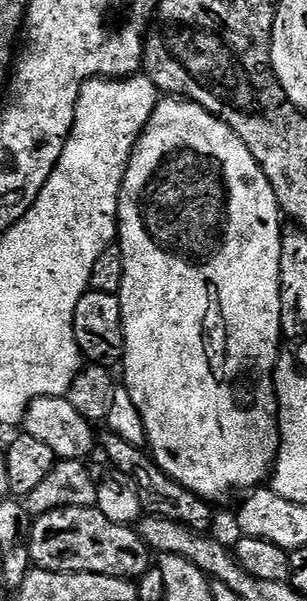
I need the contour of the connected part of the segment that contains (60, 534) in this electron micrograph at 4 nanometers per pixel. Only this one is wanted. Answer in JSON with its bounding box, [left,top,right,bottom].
[28,508,154,581]

